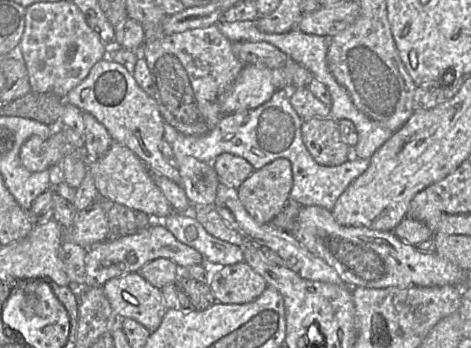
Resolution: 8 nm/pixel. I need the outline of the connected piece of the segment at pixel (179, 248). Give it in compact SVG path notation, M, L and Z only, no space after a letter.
M153 222L134 234L111 237L87 249L85 257L85 285L89 287L103 286L110 279L128 273L138 273L148 262L157 258L172 260L181 270L193 265L204 264L204 258L196 249L177 240L161 222Z

